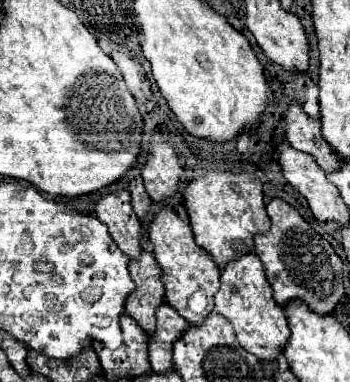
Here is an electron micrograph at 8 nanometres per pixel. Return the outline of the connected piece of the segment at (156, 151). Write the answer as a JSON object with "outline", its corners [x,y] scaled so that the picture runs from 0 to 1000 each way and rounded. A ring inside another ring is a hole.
{"outline":[[[454,346],[437,351],[431,403],[403,440],[414,497],[437,529],[471,529],[506,508],[506,487],[523,471],[511,414],[494,387],[466,366]]]}

